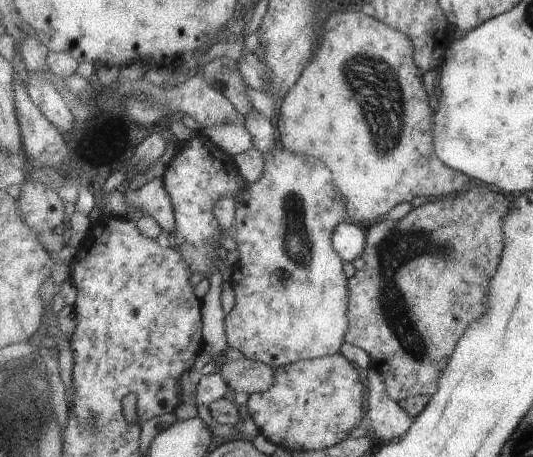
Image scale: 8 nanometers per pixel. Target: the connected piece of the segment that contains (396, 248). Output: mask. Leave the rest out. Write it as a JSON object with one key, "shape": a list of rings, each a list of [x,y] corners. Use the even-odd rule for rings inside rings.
{"shape":[[[473,185],[466,193],[442,197],[441,199],[432,199],[423,206],[413,208],[409,214],[401,220],[391,220],[384,218],[367,228],[368,241],[365,254],[363,256],[366,265],[363,270],[356,272],[351,281],[350,296],[350,324],[351,332],[347,334],[347,342],[364,349],[371,358],[372,365],[385,374],[389,392],[393,399],[402,401],[417,395],[429,395],[434,397],[439,392],[443,374],[446,373],[447,367],[453,360],[455,351],[459,343],[466,337],[467,330],[475,321],[481,320],[487,314],[487,296],[491,294],[491,280],[499,272],[505,254],[505,218],[513,208],[513,202],[507,198],[503,192],[491,190],[489,186]]]}

